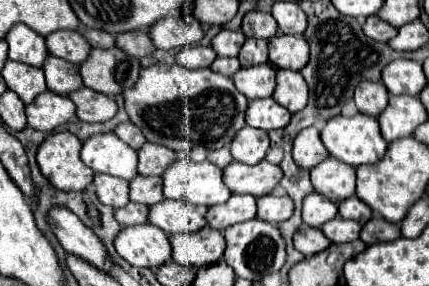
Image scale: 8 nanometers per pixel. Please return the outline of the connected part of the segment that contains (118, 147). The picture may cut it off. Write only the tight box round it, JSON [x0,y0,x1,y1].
[81,133,137,181]

